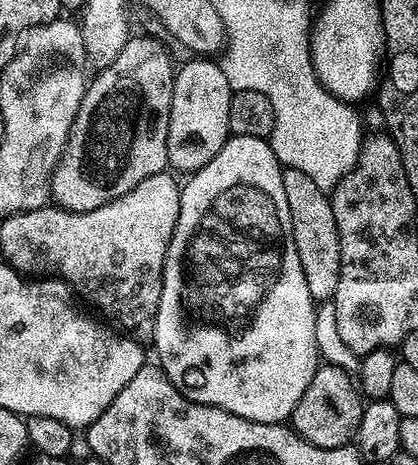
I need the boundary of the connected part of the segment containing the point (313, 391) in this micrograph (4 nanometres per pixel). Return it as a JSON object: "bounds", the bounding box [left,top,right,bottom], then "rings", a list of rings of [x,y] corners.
{"bounds":[289,362,365,448],"rings":[[[323,362],[313,374],[313,382],[305,386],[305,394],[301,394],[301,402],[297,402],[291,412],[289,424],[298,436],[313,446],[342,448],[354,441],[364,407],[365,400],[356,377],[348,369]]]}

